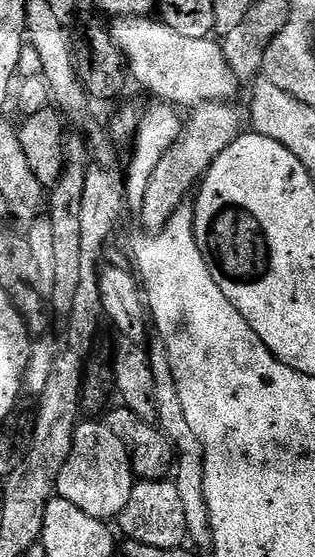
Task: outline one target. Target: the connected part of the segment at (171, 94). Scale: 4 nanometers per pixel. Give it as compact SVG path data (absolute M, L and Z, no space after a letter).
M151 16L114 17L109 27L114 41L127 59L130 77L151 91L156 99L179 108L234 99L231 97L236 94L239 81L216 39L186 37Z

